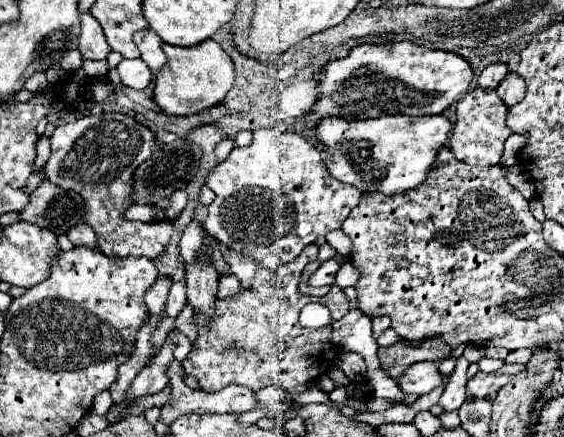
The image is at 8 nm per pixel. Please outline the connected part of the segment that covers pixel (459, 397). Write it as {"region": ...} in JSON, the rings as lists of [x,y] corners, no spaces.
{"region":[[[464,356],[458,358],[456,370],[448,376],[448,386],[440,398],[440,406],[444,406],[444,410],[452,412],[458,410],[466,398],[466,370],[468,370],[468,362],[464,360]]]}

